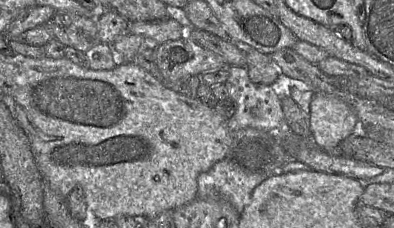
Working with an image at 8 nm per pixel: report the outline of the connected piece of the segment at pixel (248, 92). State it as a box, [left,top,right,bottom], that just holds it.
[225,66,285,135]

